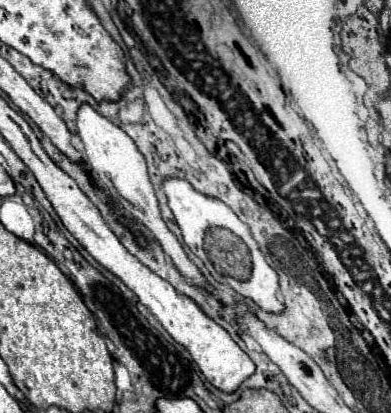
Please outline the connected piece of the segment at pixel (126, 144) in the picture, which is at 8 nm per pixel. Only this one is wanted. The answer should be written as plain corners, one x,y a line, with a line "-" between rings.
82,103
78,107
78,115
76,115
76,133
84,143
84,159
90,167
92,173
96,173
96,179
102,187
106,187
110,191
110,195
120,203
120,207
132,215
134,219
138,219
140,223
144,223
148,227
148,231
152,233
152,237
156,237
156,241
160,241
164,253
172,259
172,263
180,269
180,273
184,277
188,277
196,287
210,291
216,297
216,291
204,281
202,273
196,269
196,265
186,257
182,245
178,243
178,239
174,237
174,233
166,227
166,223
160,217
160,207
158,207
158,199
154,193
154,187
148,179
148,171
146,171
146,159
144,155
138,151
136,143
108,117
100,115
98,111
94,111
88,103

